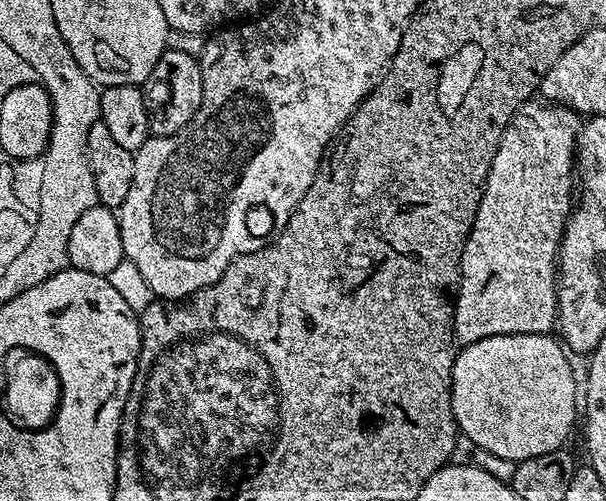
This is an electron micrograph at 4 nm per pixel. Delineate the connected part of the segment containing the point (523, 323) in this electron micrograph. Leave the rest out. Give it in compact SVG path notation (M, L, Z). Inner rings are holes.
M530 100L513 113L512 121L499 140L495 160L491 160L485 190L481 194L481 203L477 209L477 218L473 222L471 232L467 236L467 244L461 253L461 277L455 287L455 305L453 307L453 336L458 343L468 344L504 334L547 334L556 327L557 249L561 247L561 234L565 231L565 225L575 205L575 147L582 125L583 122L578 111L544 100Z

